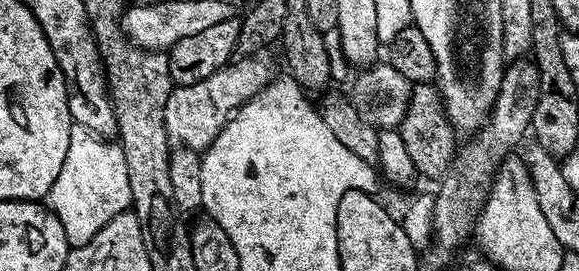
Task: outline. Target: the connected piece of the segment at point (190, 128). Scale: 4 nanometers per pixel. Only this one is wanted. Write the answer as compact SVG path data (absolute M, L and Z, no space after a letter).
M260 52L248 58L239 58L226 66L222 66L213 76L205 76L205 80L197 80L197 84L185 84L184 86L175 86L172 89L169 100L165 104L165 128L167 137L171 139L176 147L184 150L194 150L202 152L210 148L213 140L225 128L227 119L244 106L249 99L257 96L277 77L275 71L275 58L271 52Z

